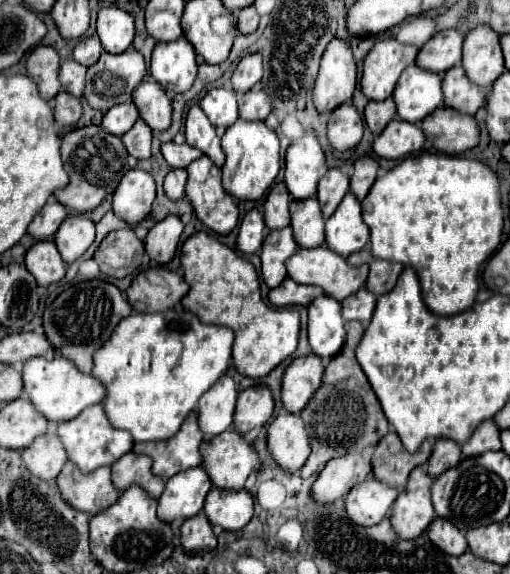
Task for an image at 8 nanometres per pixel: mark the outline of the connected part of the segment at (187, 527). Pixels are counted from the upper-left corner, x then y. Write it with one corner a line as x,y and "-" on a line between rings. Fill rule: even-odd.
194,515
182,525
182,545
188,553
204,553
216,549
216,535
206,515

